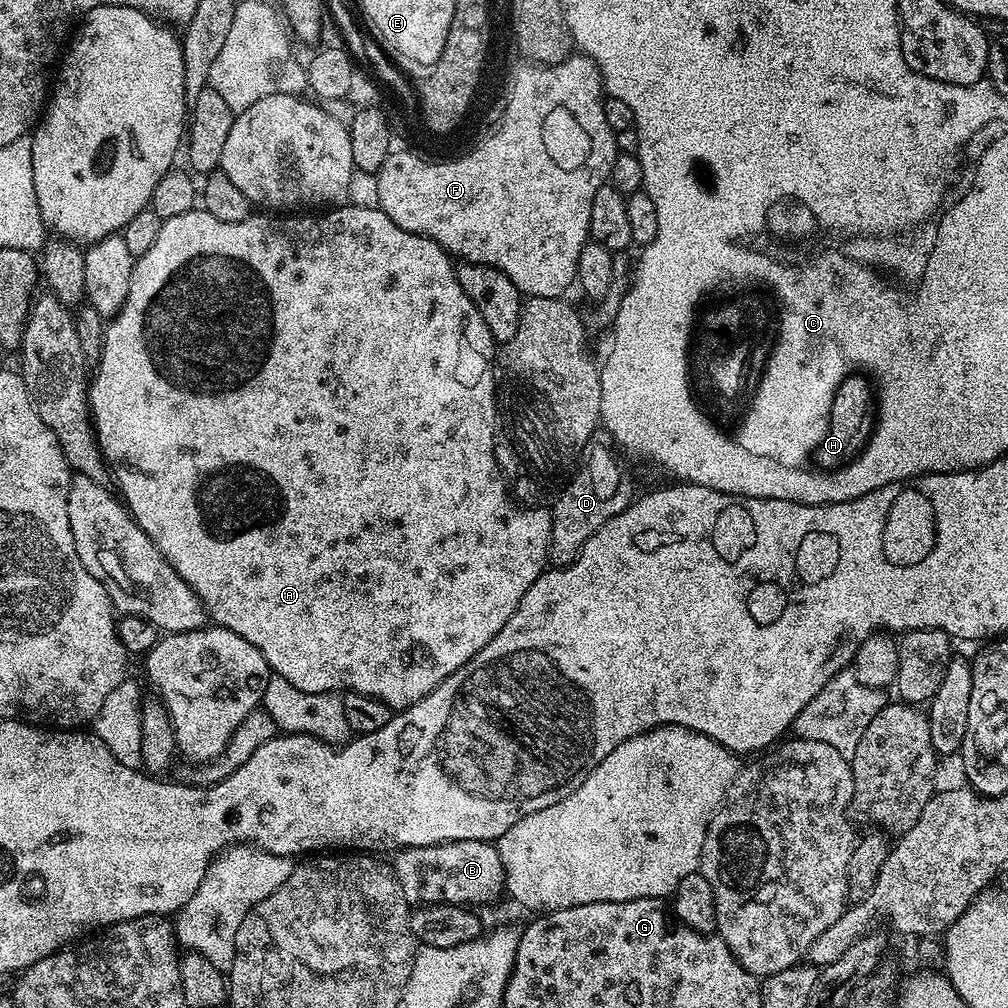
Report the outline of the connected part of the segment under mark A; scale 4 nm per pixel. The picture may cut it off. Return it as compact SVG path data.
M345 203L345 204L344 204L344 205L343 205L343 206L336 206L336 207L333 207L333 208L332 208L332 209L331 209L331 210L324 210L324 211L321 211L321 212L320 212L320 213L319 213L319 214L253 214L253 215L250 215L250 216L248 216L248 217L247 217L247 218L245 218L245 220L243 220L243 221L242 221L242 222L218 222L218 218L214 218L214 214L210 214L210 213L209 213L209 212L205 212L205 211L203 211L203 210L193 210L193 211L190 211L190 212L187 212L187 213L186 213L186 214L178 214L178 218L170 218L170 219L169 219L169 220L165 220L165 221L164 221L164 225L163 225L163 226L162 226L162 230L158 230L158 239L157 239L157 240L156 240L156 241L154 241L154 246L150 246L150 250L146 250L146 254L142 254L142 255L141 255L141 256L139 256L139 257L138 257L138 259L137 259L137 260L136 260L136 265L135 265L135 266L134 266L134 270L133 270L133 271L132 271L132 281L131 281L131 282L130 282L130 294L126 294L126 302L125 302L125 303L124 303L124 305L123 305L123 306L122 306L122 310L121 310L121 311L120 311L120 313L118 313L118 315L116 315L116 316L113 316L113 317L111 317L111 319L109 319L109 320L108 320L108 321L107 321L107 324L106 324L106 327L105 327L105 330L104 330L104 345L103 345L103 346L102 346L102 354L101 354L101 355L100 355L100 362L99 362L99 364L97 364L97 365L95 365L95 368L94 368L94 375L93 375L93 376L92 376L92 377L91 377L91 380L90 380L90 383L89 383L89 385L88 385L88 406L89 406L89 409L90 409L90 411L91 411L91 414L92 414L92 426L93 426L93 428L95 428L95 430L96 430L96 441L98 441L98 442L99 442L99 443L100 443L100 449L101 449L101 450L102 450L102 454L103 454L103 455L104 455L104 458L105 458L105 461L106 461L106 463L107 463L107 465L108 465L108 467L109 467L109 469L110 469L110 476L111 476L111 479L112 479L112 480L113 480L113 481L114 481L114 480L115 480L115 479L116 479L116 484L117 484L117 486L118 486L118 487L120 487L120 492L121 492L121 493L120 493L120 492L119 492L119 495L120 495L120 496L121 496L121 497L122 497L122 500L123 500L123 503L124 503L124 504L125 504L125 505L126 505L126 507L127 507L127 509L128 509L128 511L129 511L129 512L131 512L131 514L132 514L132 516L133 516L133 517L134 517L134 519L136 519L136 521L137 521L137 522L138 522L138 526L139 526L139 527L140 527L140 529L142 529L142 530L143 530L143 531L144 531L144 532L145 532L145 534L147 534L147 535L148 535L148 537L150 537L150 539L151 539L151 540L152 540L152 541L153 541L153 542L154 542L154 546L158 546L158 550L159 550L159 551L160 551L160 552L161 552L161 554L163 554L163 556L164 556L164 557L165 557L165 558L166 558L166 562L170 562L170 566L174 566L174 570L178 570L178 574L179 574L179 575L180 575L180 576L181 576L181 577L182 577L182 578L183 578L183 579L184 579L184 581L186 581L186 582L187 582L187 584L189 584L189 586L191 586L191 587L192 587L192 589L193 589L193 590L194 590L194 594L198 594L198 598L199 598L199 599L200 599L200 601L201 601L201 602L203 602L203 603L204 603L204 610L205 610L205 613L207 613L207 615L208 615L208 616L209 616L209 617L210 617L210 620L211 620L211 623L212 623L212 624L213 624L213 625L216 625L216 626L219 626L219 627L222 627L222 628L225 628L225 629L226 629L226 630L234 630L234 634L238 634L238 635L239 635L239 636L241 636L241 637L242 637L242 638L246 638L246 642L250 642L250 646L258 646L258 650L259 650L259 651L260 651L260 653L261 653L261 654L262 654L262 658L266 658L266 662L267 662L267 663L268 663L268 667L269 667L269 669L271 669L271 671L272 671L272 672L273 672L273 673L275 673L275 675L278 675L278 676L281 676L281 677L282 677L282 678L286 678L286 682L290 682L290 683L291 683L291 684L293 684L293 685L294 685L294 686L298 686L298 690L306 690L306 691L307 691L307 692L334 692L334 693L337 693L337 694L340 694L340 693L343 693L343 692L344 692L344 691L345 691L345 690L347 690L347 691L350 691L350 692L357 692L357 693L358 693L358 694L362 694L362 695L363 695L363 696L375 696L375 697L376 697L376 699L377 699L377 700L380 700L380 701L382 701L382 702L383 702L383 703L384 703L384 704L387 704L387 705L388 705L388 707L389 707L389 708L391 708L391 709L393 709L393 710L399 710L399 709L402 709L402 708L409 708L409 707L410 707L410 706L414 706L414 702L418 702L418 701L419 701L419 700L421 700L421 699L422 699L422 698L426 698L426 694L430 694L430 690L434 690L434 689L435 689L435 688L437 688L437 687L438 687L438 685L440 685L440 684L441 684L441 682L442 682L442 681L443 681L443 680L445 680L445 678L447 678L447 677L448 677L448 676L449 676L449 675L450 675L450 674L454 674L454 670L458 670L458 669L459 669L459 668L460 668L460 667L461 667L461 666L463 666L463 665L464 665L464 664L465 664L465 663L466 663L466 662L470 662L470 658L474 658L474 654L478 654L478 650L482 650L482 649L483 649L483 648L484 648L484 647L486 647L486 645L488 645L488 644L489 644L489 643L490 643L490 641L491 641L491 640L492 640L492 639L494 639L494 638L495 638L495 636L496 636L496 635L497 635L497 634L498 634L498 630L502 630L502 626L506 626L506 622L510 622L510 618L511 618L511 617L512 617L512 615L513 615L513 614L514 614L514 610L518 610L518 606L519 606L519 605L520 605L520 603L521 603L521 602L522 602L522 598L523 598L523 597L524 597L524 595L525 595L525 594L526 594L526 590L530 590L530 586L531 586L531 585L532 585L532 584L533 584L533 582L534 582L534 581L535 581L535 580L536 580L536 579L537 579L537 578L539 578L539 576L540 576L540 575L541 575L541 574L543 574L543 572L545 572L545 571L546 571L546 565L547 565L547 564L548 564L548 563L549 563L549 558L548 558L548 543L549 543L549 542L550 542L550 538L551 538L551 537L552 537L552 514L551 514L551 511L549 511L549 509L548 509L548 508L547 508L547 507L545 507L545 508L519 508L519 506L518 506L518 505L516 505L516 504L515 504L515 502L514 502L514 501L512 501L512 496L511 496L511 494L510 494L510 493L508 493L508 488L507 488L507 486L506 486L506 485L504 485L504 476L503 476L503 474L502 474L502 473L500 473L500 464L499 464L499 462L498 462L498 461L496 461L496 428L497 428L497 432L498 432L498 376L497 376L497 373L496 373L496 372L495 372L495 371L494 371L494 357L495 357L495 356L496 356L496 355L497 355L497 352L498 352L498 348L497 348L497 345L496 345L496 344L495 344L495 343L494 343L494 341L493 341L493 339L492 339L492 335L491 335L491 334L490 334L490 330L486 330L486 322L482 322L482 314L478 314L478 310L477 310L477 309L476 309L476 307L475 307L475 306L474 306L474 302L470 302L470 298L466 298L466 290L462 290L462 286L461 286L461 285L460 285L460 283L459 283L459 282L458 282L458 278L457 278L457 277L456 277L456 264L455 264L455 263L454 263L454 260L453 260L453 257L451 257L451 256L449 256L449 255L448 255L448 251L447 251L447 250L445 250L445 248L443 248L443 247L442 247L442 246L441 246L441 245L440 245L440 244L439 244L439 243L438 243L438 242L434 242L434 241L433 241L433 240L431 240L431 239L430 239L430 238L426 238L426 237L425 237L425 236L423 236L423 235L422 235L422 234L410 234L410 233L409 233L409 232L407 232L407 231L406 231L406 230L402 230L402 226L398 226L398 225L396 225L396 224L395 224L395 222L390 222L390 218L389 218L389 217L388 217L388 216L387 216L387 214L385 214L385 212L384 212L384 211L383 211L383 210L381 210L381 209L380 209L380 207L379 207L379 208L363 208L363 207L362 207L362 206L354 206L354 205L353 205L353 204L350 204L350 203Z

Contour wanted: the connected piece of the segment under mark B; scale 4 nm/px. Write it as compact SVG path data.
M455 840L417 848L401 848L391 861L398 886L409 905L492 904L506 892L504 867L495 843L486 840Z

